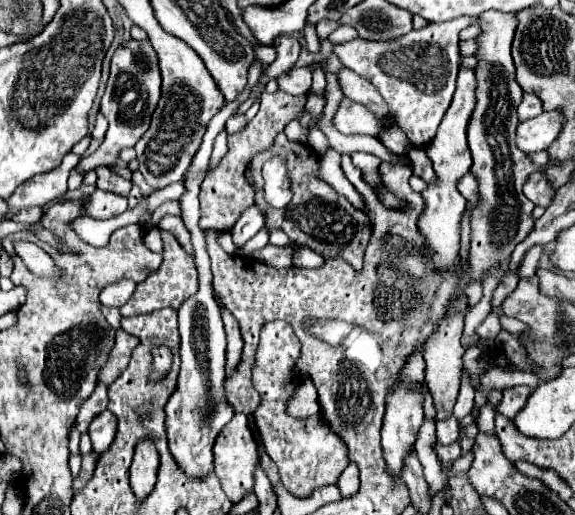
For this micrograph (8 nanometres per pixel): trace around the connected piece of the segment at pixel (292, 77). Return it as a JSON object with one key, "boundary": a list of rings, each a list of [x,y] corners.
{"boundary":[[[308,67],[290,69],[288,73],[278,77],[278,87],[290,95],[306,95],[312,83],[312,73]]]}

